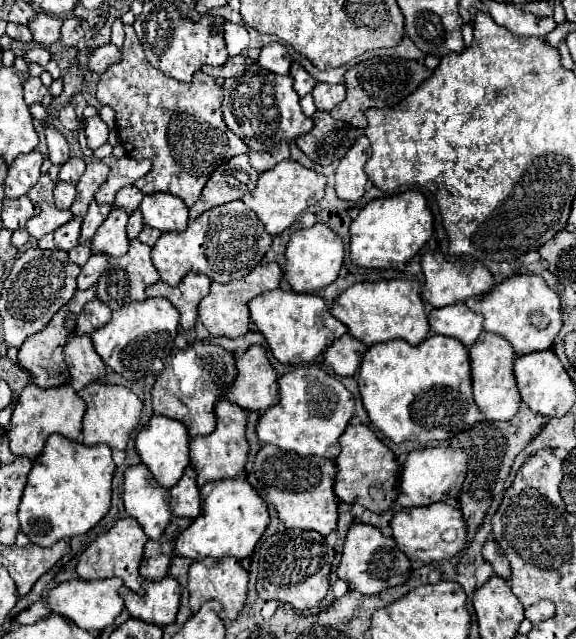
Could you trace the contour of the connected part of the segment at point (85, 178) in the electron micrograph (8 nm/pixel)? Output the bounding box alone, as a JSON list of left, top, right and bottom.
[70,161,110,217]

